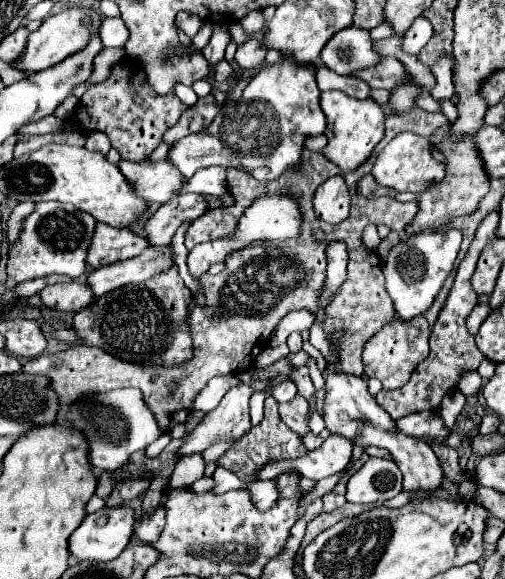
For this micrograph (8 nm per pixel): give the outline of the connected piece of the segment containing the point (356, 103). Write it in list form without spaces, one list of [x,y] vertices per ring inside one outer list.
[[[324,91],[320,97],[320,107],[326,115],[326,131],[328,145],[322,149],[322,155],[328,157],[342,171],[350,171],[360,167],[384,137],[384,111],[372,99],[354,99],[342,91]]]

